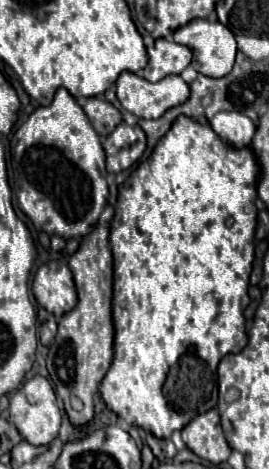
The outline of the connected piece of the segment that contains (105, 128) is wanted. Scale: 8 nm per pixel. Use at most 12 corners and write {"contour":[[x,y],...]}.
{"contour":[[88,98],[84,112],[102,138],[122,122],[104,98]]}

